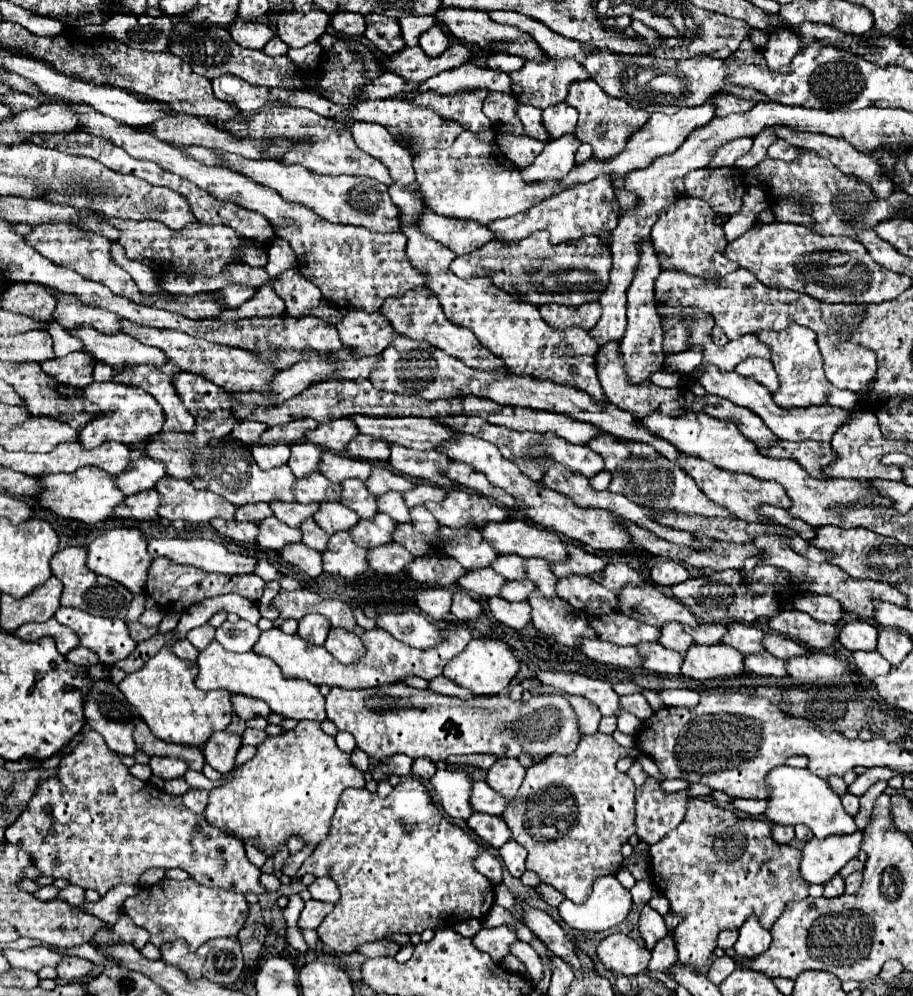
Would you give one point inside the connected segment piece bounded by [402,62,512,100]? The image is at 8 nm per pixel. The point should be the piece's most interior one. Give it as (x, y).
(468, 76)

